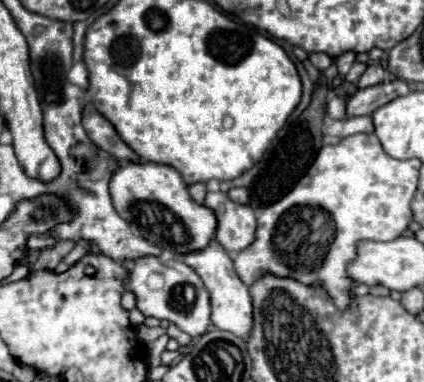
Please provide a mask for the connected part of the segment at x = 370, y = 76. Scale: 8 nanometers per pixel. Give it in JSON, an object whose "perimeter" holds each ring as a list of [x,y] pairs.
{"perimeter":[[[369,64],[367,70],[361,74],[359,82],[357,82],[357,88],[369,88],[369,86],[375,86],[379,82],[383,82],[385,78],[385,70],[381,68],[381,64]]]}

